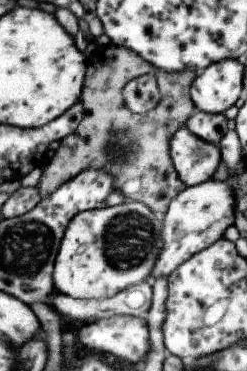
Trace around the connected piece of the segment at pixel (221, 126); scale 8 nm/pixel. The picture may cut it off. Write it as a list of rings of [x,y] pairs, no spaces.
[[[197,110],[187,119],[186,127],[199,139],[218,145],[229,130],[225,114],[210,114]]]

